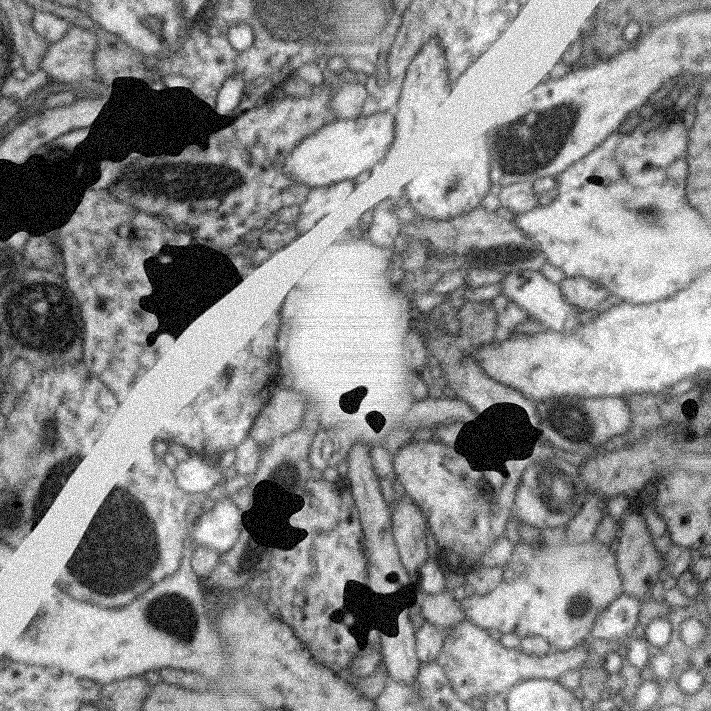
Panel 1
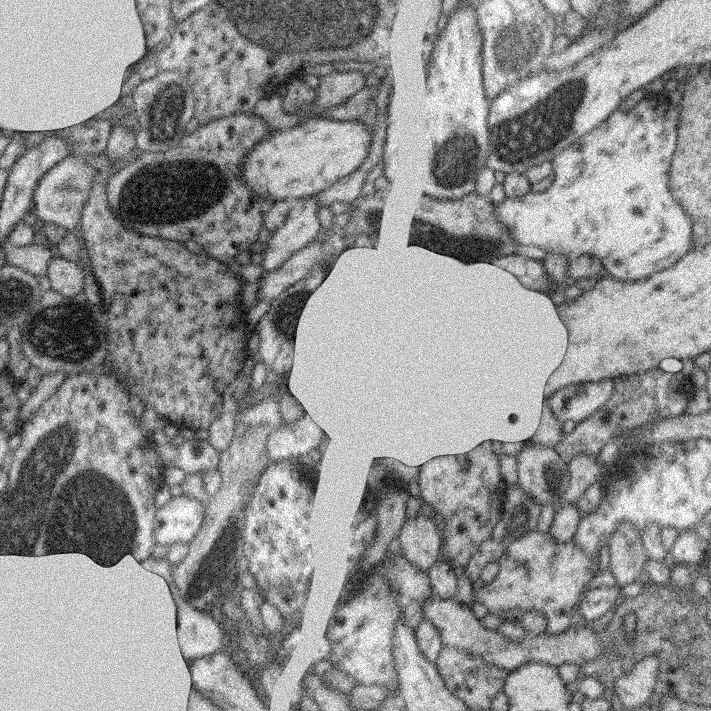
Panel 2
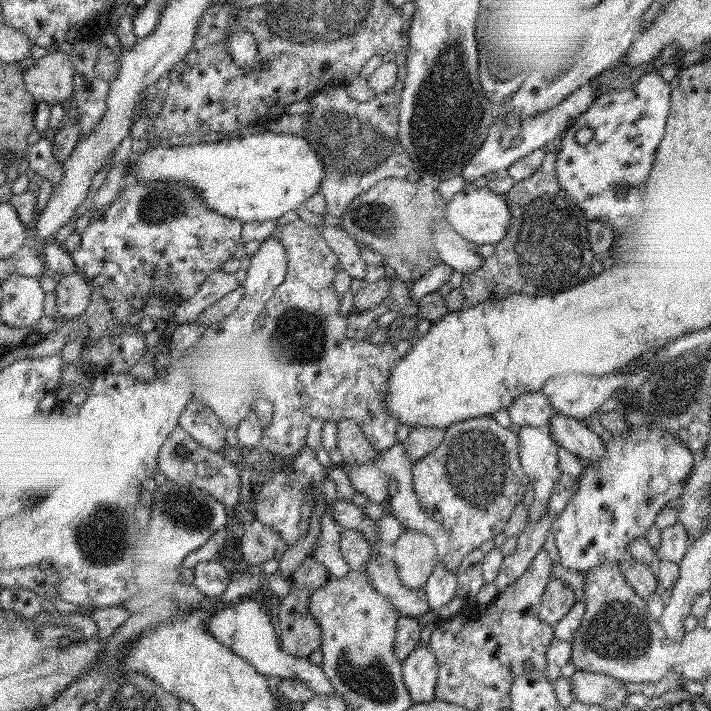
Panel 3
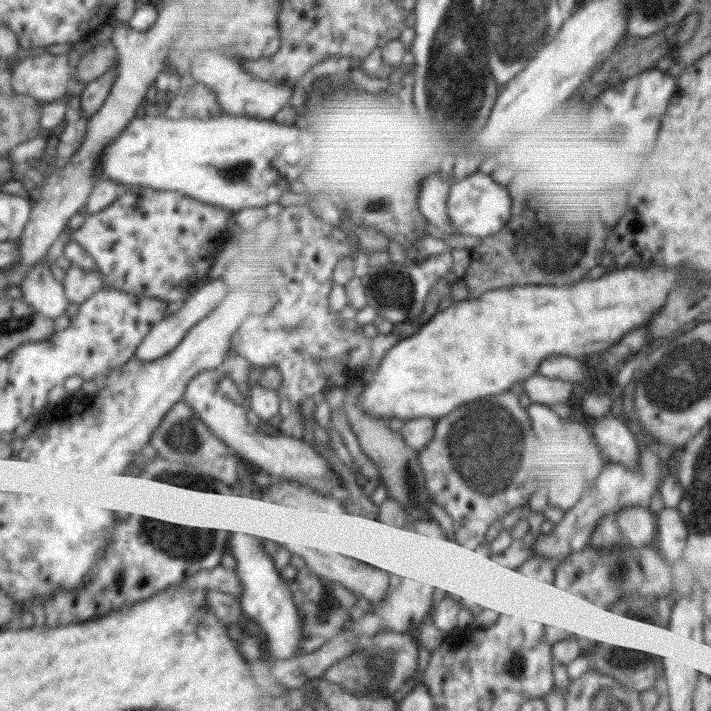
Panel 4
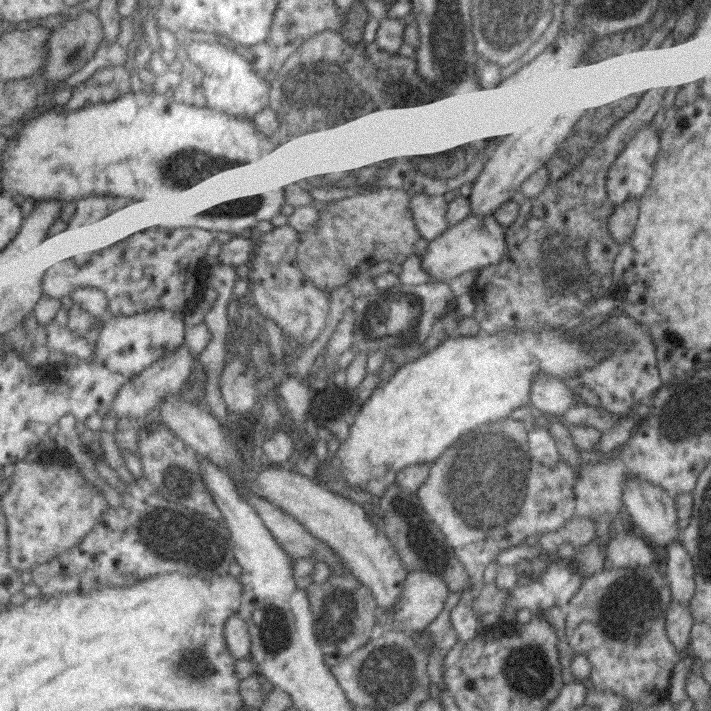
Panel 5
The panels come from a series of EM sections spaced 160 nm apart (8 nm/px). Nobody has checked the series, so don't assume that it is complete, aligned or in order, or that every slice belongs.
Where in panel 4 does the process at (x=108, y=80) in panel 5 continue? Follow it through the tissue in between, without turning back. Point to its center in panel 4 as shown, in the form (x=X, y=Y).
(x=72, y=138)

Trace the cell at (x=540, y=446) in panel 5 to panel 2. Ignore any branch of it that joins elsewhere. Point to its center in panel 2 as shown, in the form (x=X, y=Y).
(x=541, y=473)

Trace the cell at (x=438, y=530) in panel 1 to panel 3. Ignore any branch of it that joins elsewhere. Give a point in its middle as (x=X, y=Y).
(x=471, y=483)

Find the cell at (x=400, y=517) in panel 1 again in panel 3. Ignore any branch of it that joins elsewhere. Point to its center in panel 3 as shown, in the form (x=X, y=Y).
(x=416, y=558)

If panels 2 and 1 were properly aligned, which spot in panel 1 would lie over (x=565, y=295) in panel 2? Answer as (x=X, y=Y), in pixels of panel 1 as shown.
(x=572, y=308)

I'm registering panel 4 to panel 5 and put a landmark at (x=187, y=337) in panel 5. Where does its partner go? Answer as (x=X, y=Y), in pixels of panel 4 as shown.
(x=188, y=305)

